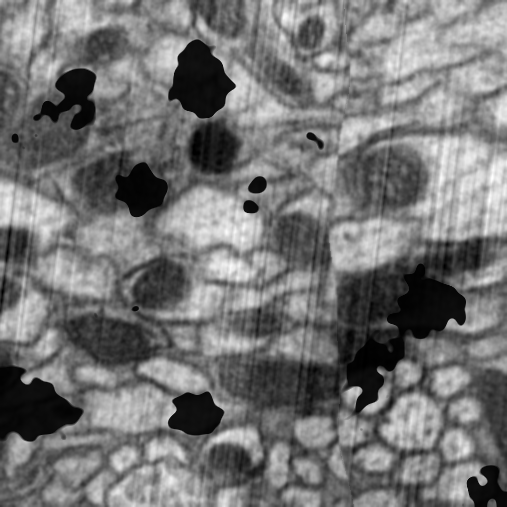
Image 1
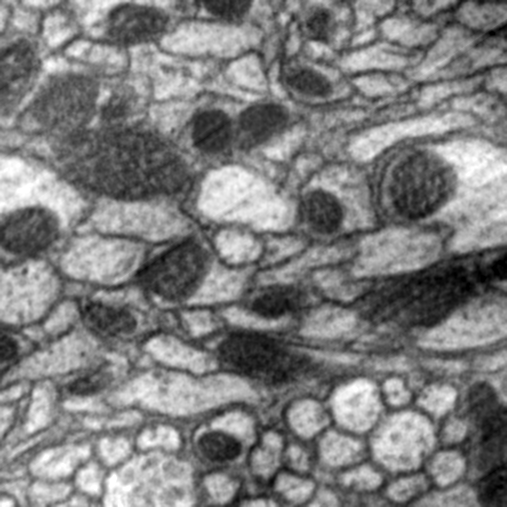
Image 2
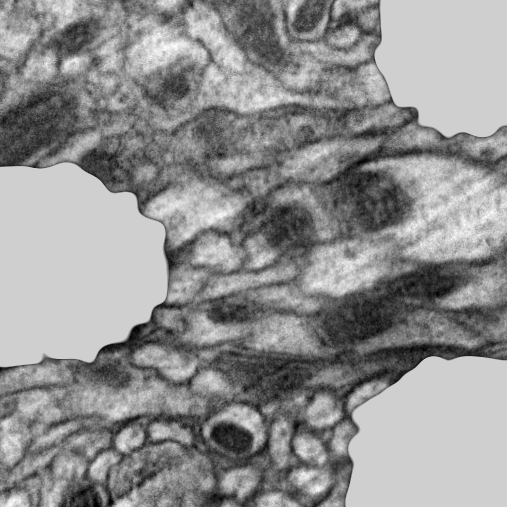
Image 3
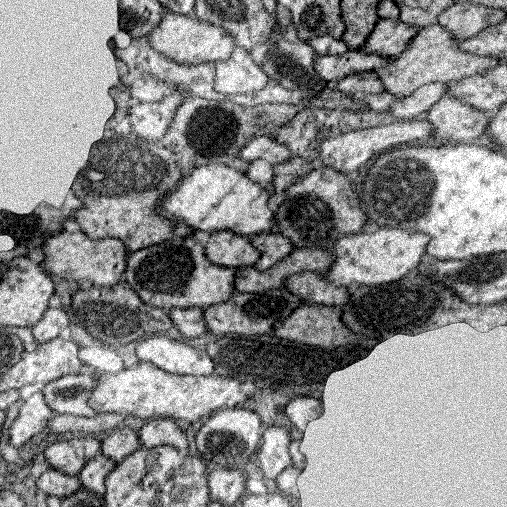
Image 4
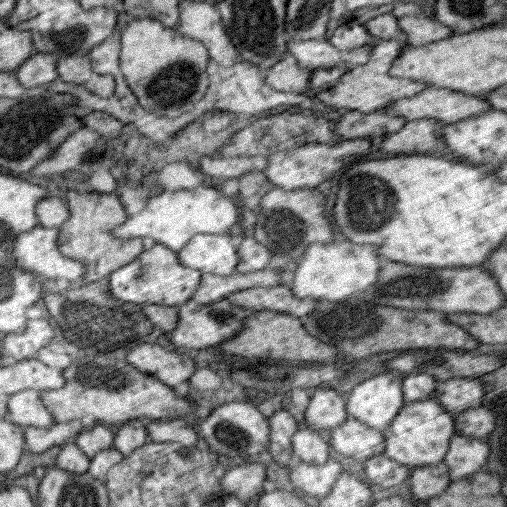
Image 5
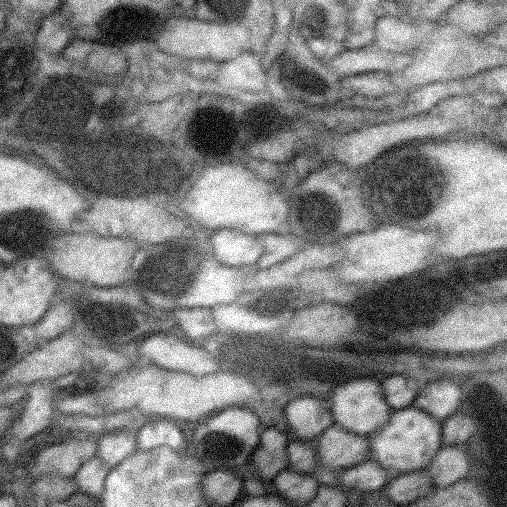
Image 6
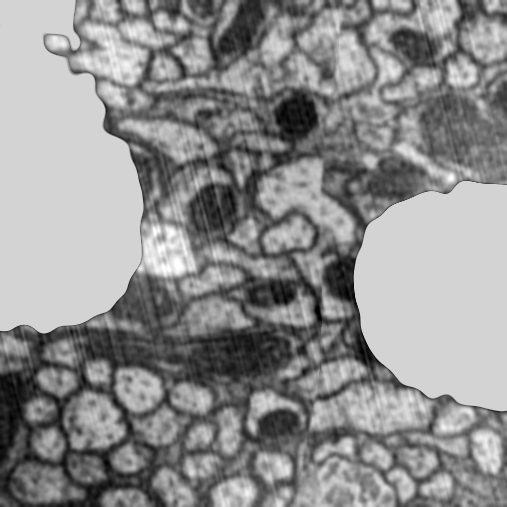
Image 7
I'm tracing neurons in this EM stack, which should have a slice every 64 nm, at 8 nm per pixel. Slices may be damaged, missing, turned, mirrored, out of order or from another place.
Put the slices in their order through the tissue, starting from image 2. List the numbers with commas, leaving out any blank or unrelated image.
2, 6, 4, 1, 7, 3, 5

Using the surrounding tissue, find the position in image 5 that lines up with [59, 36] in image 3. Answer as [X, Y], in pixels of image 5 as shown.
[59, 36]

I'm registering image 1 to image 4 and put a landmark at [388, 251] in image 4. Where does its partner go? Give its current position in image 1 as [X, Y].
[387, 235]

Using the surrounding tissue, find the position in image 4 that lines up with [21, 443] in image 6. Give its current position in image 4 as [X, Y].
[21, 443]

